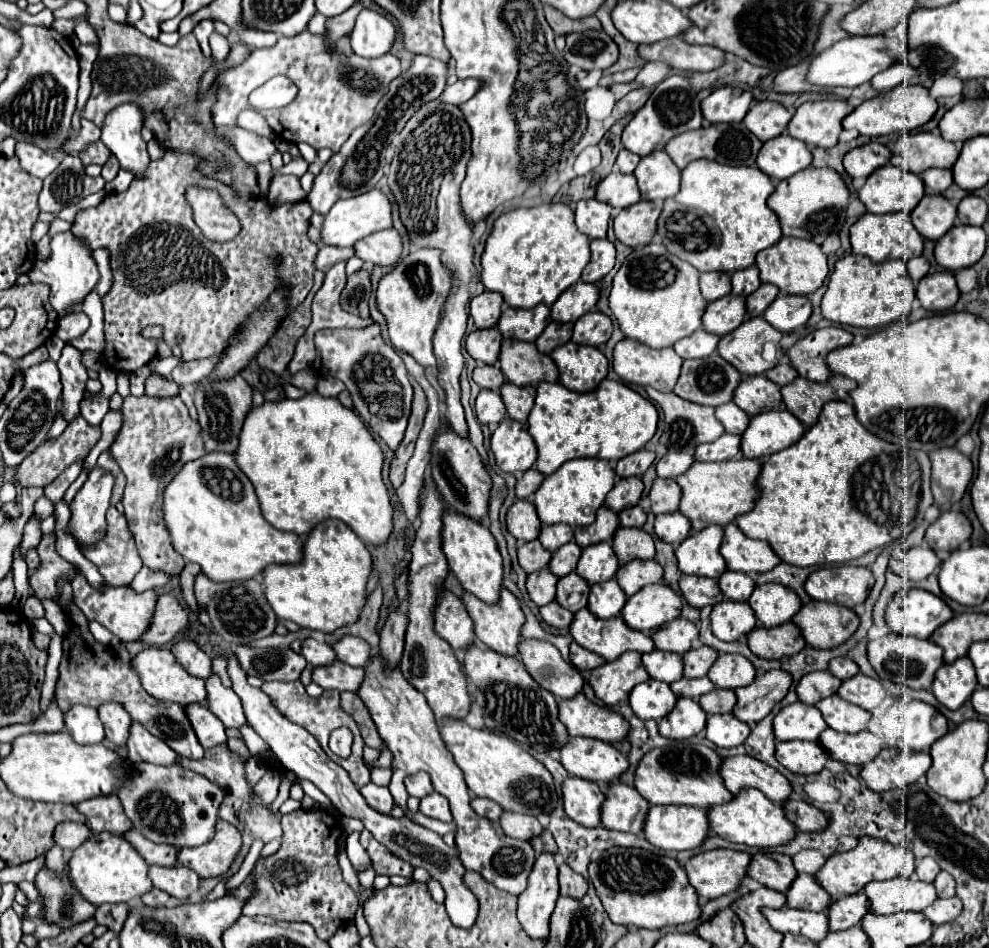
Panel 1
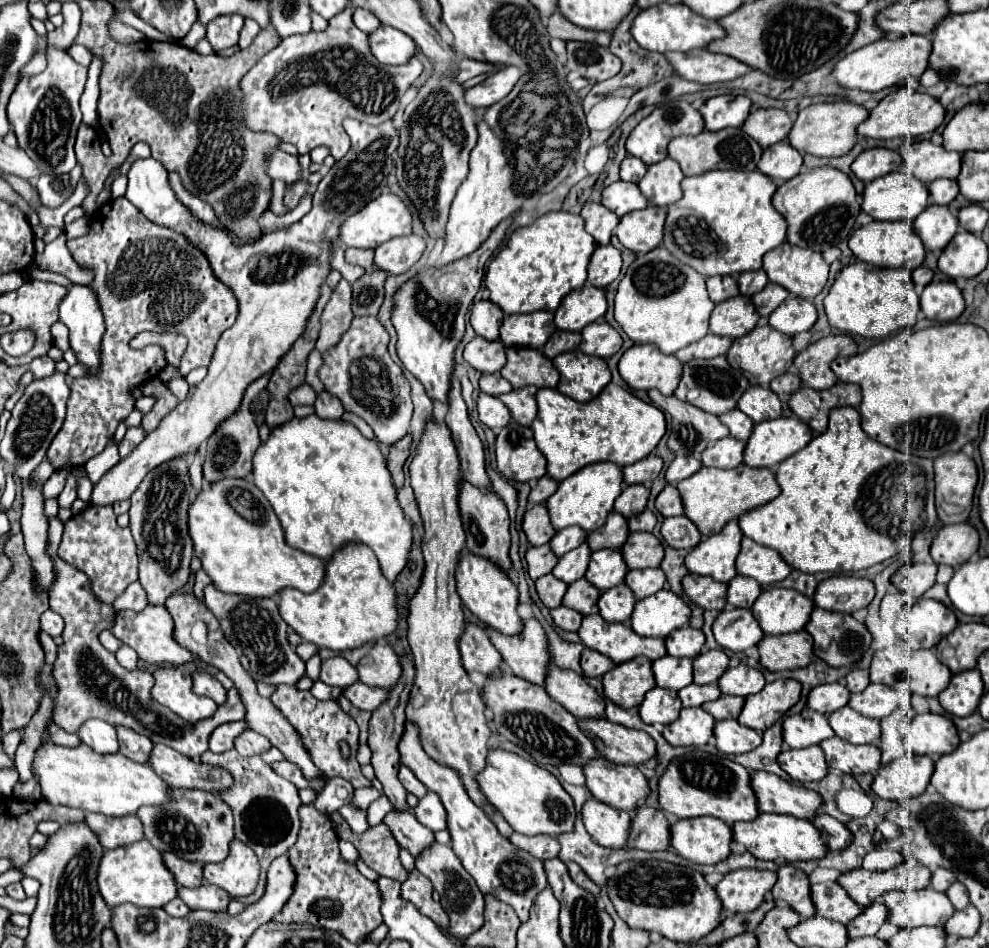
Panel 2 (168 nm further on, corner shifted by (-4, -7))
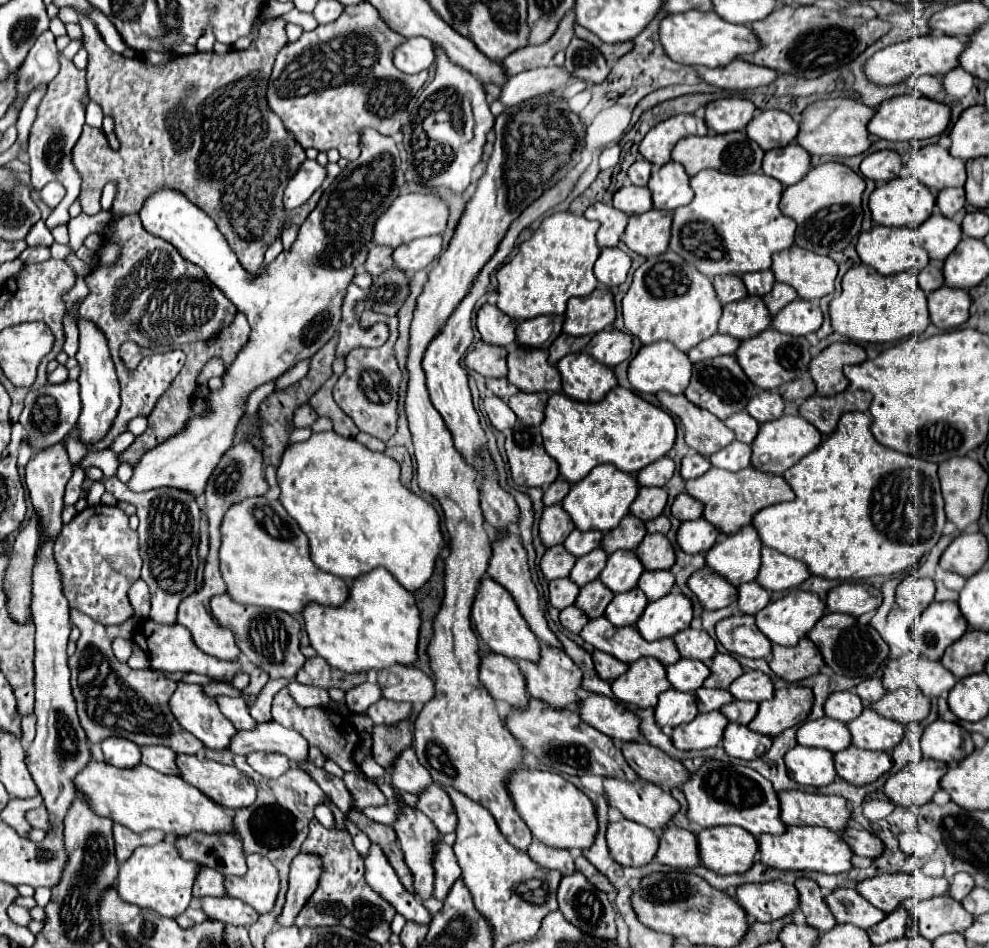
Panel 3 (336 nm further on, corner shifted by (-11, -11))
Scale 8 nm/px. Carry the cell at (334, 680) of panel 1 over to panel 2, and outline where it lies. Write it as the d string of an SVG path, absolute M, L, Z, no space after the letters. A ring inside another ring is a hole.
M357 681L355 685L351 685L351 689L343 691L343 695L345 695L357 709L375 711L375 709L389 697L389 689L371 689L369 685L363 685L361 681Z

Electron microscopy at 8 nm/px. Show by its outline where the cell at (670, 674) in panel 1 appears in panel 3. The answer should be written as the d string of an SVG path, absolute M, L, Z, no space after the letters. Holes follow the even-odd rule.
M680 659L674 665L666 667L666 677L670 685L678 691L688 691L688 693L702 687L708 675L710 669L702 661L692 661L692 659Z

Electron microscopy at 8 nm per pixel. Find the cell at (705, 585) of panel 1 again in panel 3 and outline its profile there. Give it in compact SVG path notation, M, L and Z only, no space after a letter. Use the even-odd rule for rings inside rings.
M708 569L696 571L688 579L688 587L698 597L702 607L710 609L710 611L728 607L730 603L734 603L738 599L738 589L734 585L730 585L724 577L718 577L716 573L712 573Z

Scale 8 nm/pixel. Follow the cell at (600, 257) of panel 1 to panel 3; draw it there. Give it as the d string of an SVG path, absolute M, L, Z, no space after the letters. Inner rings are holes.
M618 247L612 249L602 249L596 265L594 265L594 275L602 287L614 289L626 281L626 275L630 271L630 257L620 251Z

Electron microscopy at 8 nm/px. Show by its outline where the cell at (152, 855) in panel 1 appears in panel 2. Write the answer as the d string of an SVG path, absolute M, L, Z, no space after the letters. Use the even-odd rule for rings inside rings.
M163 853L165 865L175 873L177 883L183 887L199 887L203 885L203 865L185 861L175 853Z

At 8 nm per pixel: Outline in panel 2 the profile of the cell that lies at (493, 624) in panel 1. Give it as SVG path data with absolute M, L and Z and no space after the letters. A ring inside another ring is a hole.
M527 619L519 637L499 637L493 629L487 629L491 643L499 649L505 665L521 679L545 685L545 677L551 665L549 641L537 619Z

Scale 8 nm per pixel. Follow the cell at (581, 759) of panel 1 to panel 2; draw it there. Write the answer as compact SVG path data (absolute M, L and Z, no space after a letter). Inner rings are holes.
M593 759L583 767L591 795L615 809L635 811L651 793L645 775L637 767L611 765L607 759Z

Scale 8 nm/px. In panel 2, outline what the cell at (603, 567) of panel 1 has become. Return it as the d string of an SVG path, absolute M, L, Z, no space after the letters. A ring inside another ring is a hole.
M601 549L593 551L585 579L591 581L599 591L607 591L623 583L627 571L629 569L621 557L621 549Z

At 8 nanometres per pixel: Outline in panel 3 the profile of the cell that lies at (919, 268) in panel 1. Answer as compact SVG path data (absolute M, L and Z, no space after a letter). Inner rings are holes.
M930 263L926 269L922 269L922 271L918 273L918 285L920 285L920 289L922 289L926 295L932 293L932 291L936 291L938 287L944 285L942 269L938 269L938 267L934 267L934 265Z

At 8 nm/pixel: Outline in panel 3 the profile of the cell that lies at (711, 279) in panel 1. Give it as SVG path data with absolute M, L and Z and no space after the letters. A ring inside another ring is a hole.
M718 275L718 277L714 277L714 289L716 289L716 295L718 295L722 305L748 297L744 281L738 275Z

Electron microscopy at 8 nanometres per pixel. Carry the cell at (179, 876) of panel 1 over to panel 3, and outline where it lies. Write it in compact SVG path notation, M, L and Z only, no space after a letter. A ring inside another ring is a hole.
M230 895L226 897L202 897L200 899L200 909L216 921L230 923L230 925L252 925L258 919L258 913L246 905L240 899L232 899Z

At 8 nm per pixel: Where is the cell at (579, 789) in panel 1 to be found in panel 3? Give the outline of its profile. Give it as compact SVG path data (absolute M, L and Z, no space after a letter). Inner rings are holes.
M622 819L608 823L606 843L614 861L620 865L642 867L654 859L658 835L652 829L646 829L646 825Z

